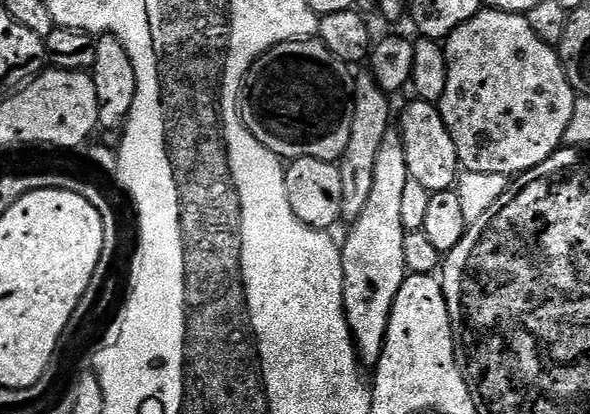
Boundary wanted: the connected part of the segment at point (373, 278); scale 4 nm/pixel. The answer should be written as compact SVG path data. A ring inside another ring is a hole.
M392 130L388 132L385 142L381 142L381 150L377 152L369 202L365 202L365 210L350 225L351 233L348 234L347 241L342 241L341 244L345 278L343 301L351 336L355 340L355 350L364 365L378 365L387 337L391 307L403 281L409 275L405 262L405 238L408 233L401 220L401 206L405 186L410 180L412 178L405 160L402 135Z

